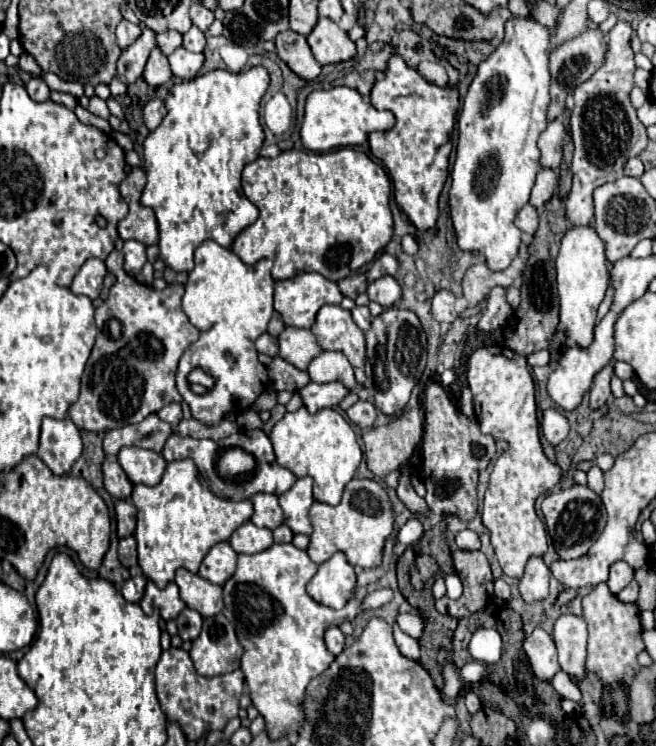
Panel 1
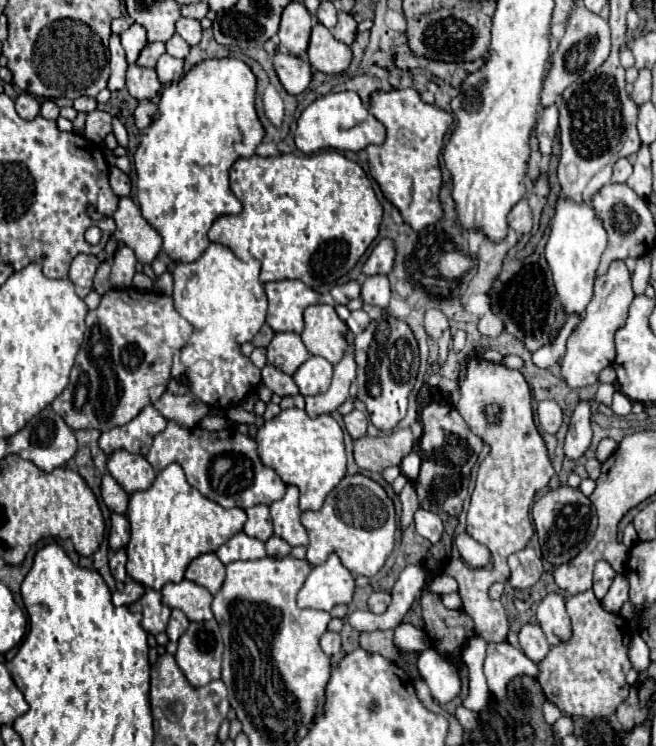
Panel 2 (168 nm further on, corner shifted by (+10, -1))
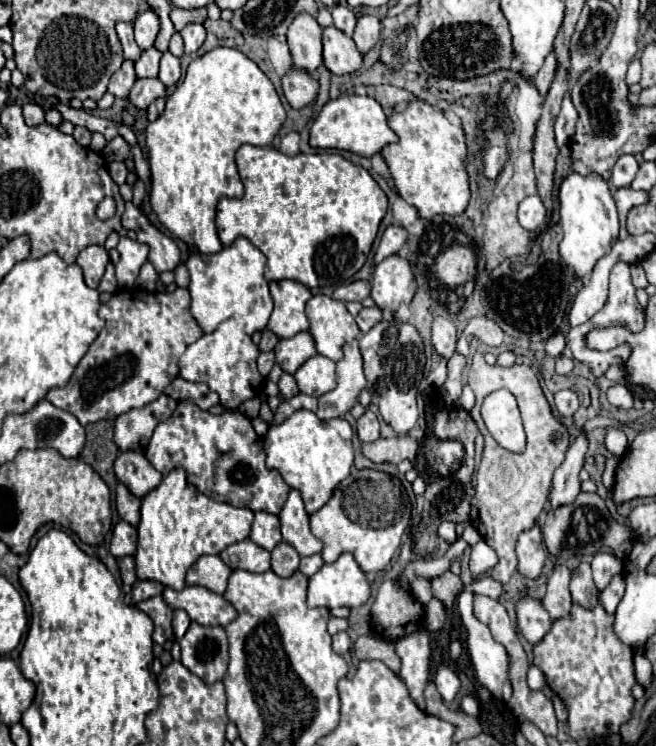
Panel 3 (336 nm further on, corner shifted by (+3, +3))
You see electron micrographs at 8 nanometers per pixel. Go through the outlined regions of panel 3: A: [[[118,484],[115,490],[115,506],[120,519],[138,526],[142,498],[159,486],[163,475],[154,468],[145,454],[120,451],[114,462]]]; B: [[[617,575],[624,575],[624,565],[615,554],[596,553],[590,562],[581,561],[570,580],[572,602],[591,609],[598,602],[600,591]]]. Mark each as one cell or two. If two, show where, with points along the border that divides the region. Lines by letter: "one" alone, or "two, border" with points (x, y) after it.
A: two, border (119, 482), (123, 483), (141, 499)
B: two, border (589, 562), (592, 580), (599, 591)

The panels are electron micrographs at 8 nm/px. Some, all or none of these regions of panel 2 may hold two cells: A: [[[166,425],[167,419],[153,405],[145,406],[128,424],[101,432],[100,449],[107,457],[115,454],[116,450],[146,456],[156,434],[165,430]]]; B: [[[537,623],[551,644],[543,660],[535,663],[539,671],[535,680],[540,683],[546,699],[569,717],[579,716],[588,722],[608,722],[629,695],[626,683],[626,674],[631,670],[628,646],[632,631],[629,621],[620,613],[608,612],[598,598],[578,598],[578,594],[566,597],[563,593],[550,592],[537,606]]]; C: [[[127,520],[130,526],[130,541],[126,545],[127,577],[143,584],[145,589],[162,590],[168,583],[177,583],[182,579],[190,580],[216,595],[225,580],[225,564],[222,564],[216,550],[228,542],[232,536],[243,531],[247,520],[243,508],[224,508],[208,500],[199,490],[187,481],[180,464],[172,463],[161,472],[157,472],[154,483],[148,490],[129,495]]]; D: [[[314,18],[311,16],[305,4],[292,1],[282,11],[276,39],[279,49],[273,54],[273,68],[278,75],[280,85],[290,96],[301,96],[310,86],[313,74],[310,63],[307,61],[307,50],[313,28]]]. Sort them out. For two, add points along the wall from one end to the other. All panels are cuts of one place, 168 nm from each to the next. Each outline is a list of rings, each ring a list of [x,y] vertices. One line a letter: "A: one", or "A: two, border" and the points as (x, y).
A: one
B: two, border (566, 597), (564, 599), (564, 607), (570, 620), (571, 633), (568, 639), (551, 645)
C: two, border (215, 553), (208, 552), (198, 555), (185, 568), (184, 578)
D: two, border (279, 48), (292, 53), (305, 58)

